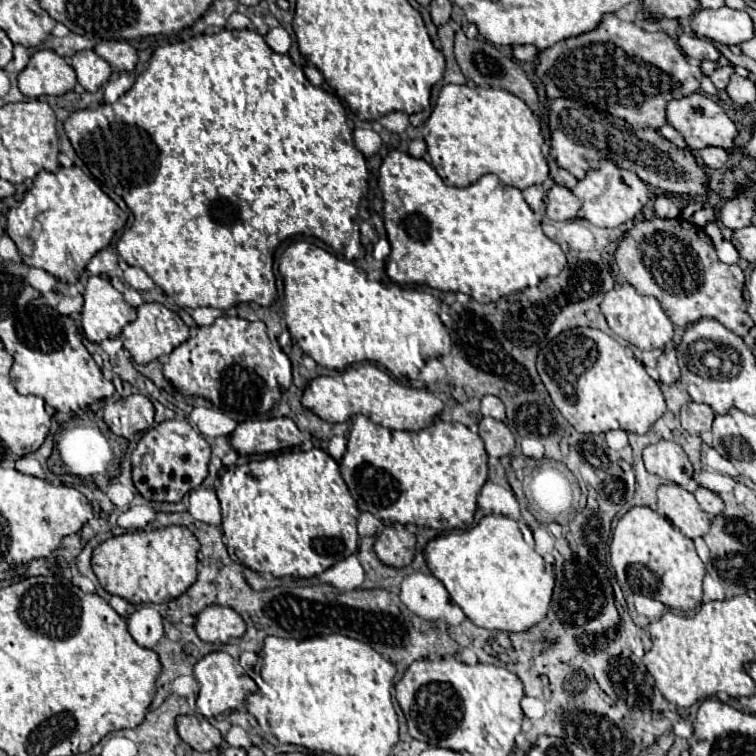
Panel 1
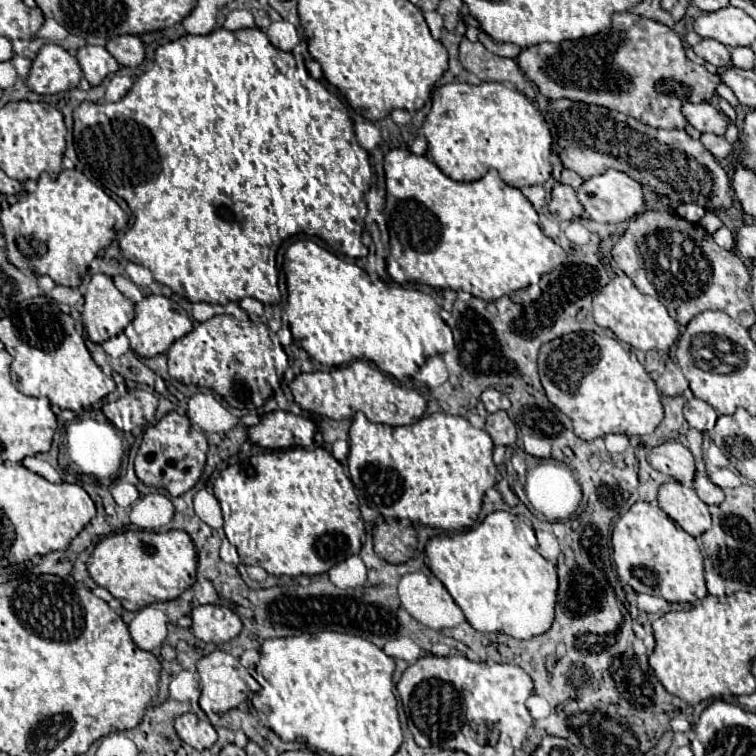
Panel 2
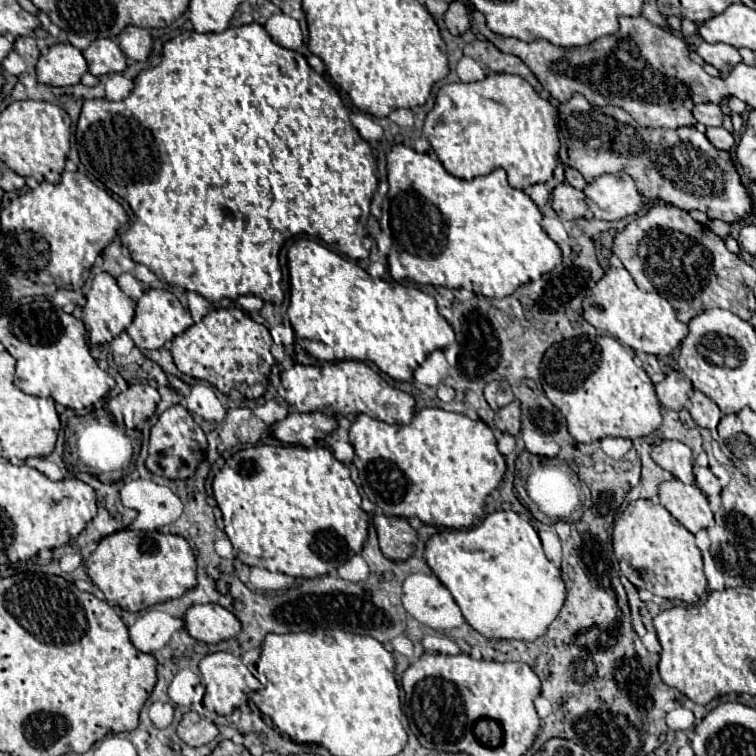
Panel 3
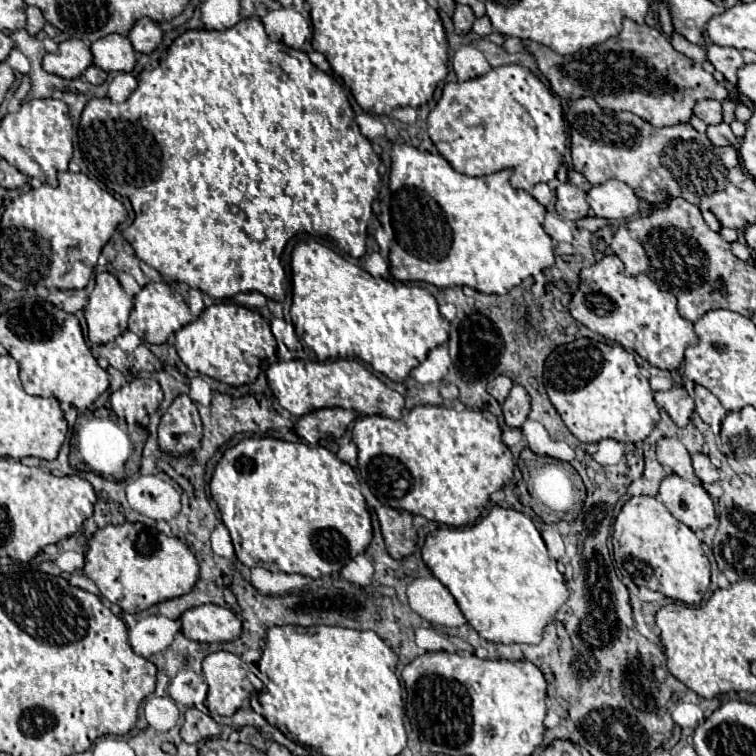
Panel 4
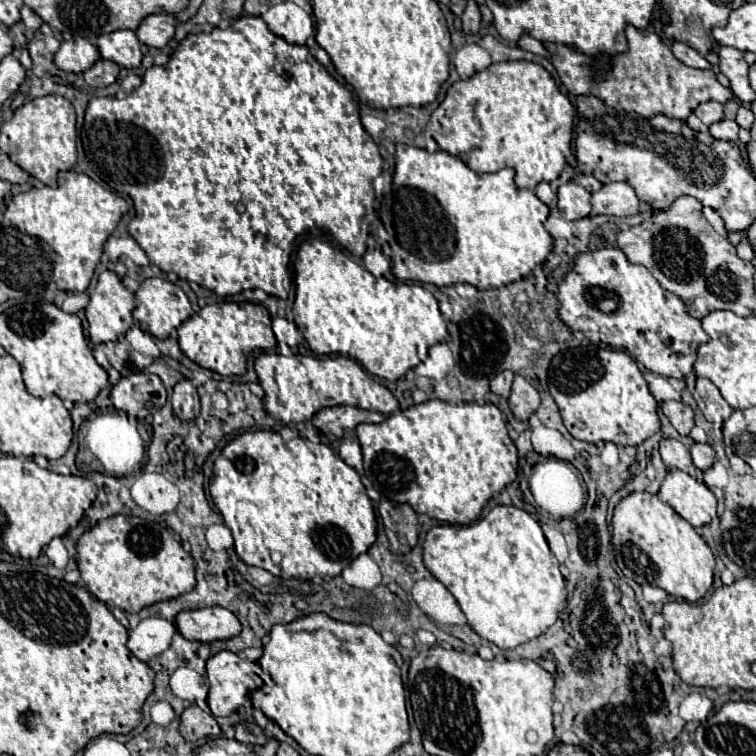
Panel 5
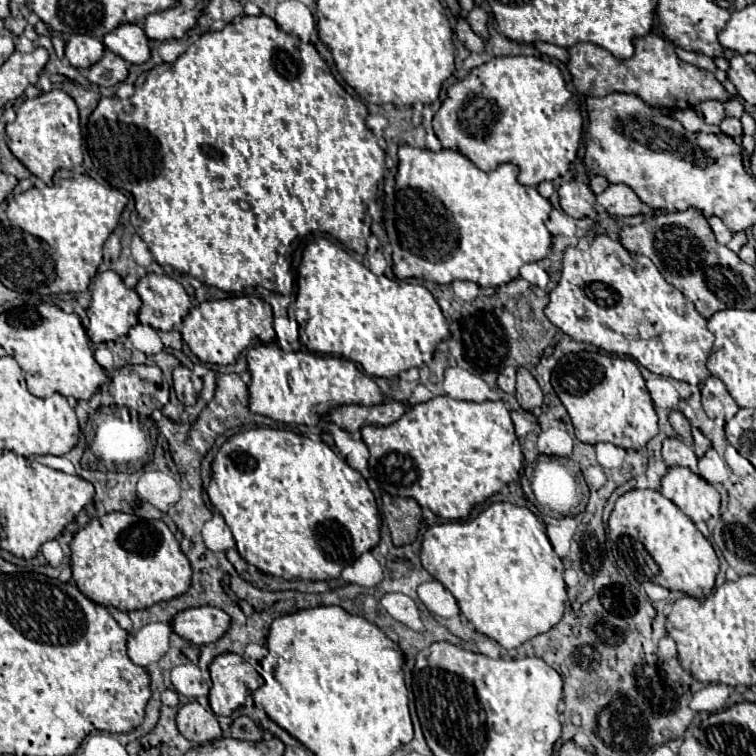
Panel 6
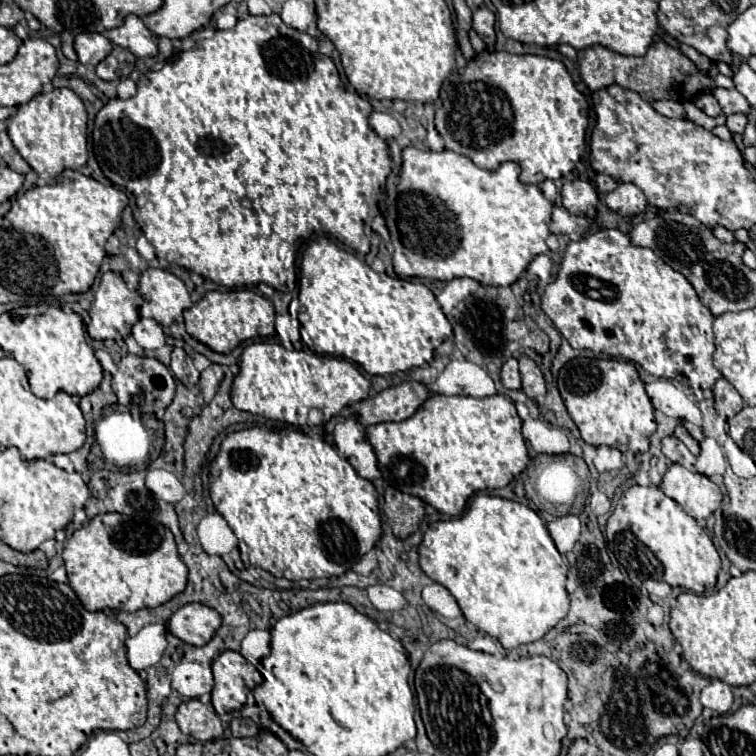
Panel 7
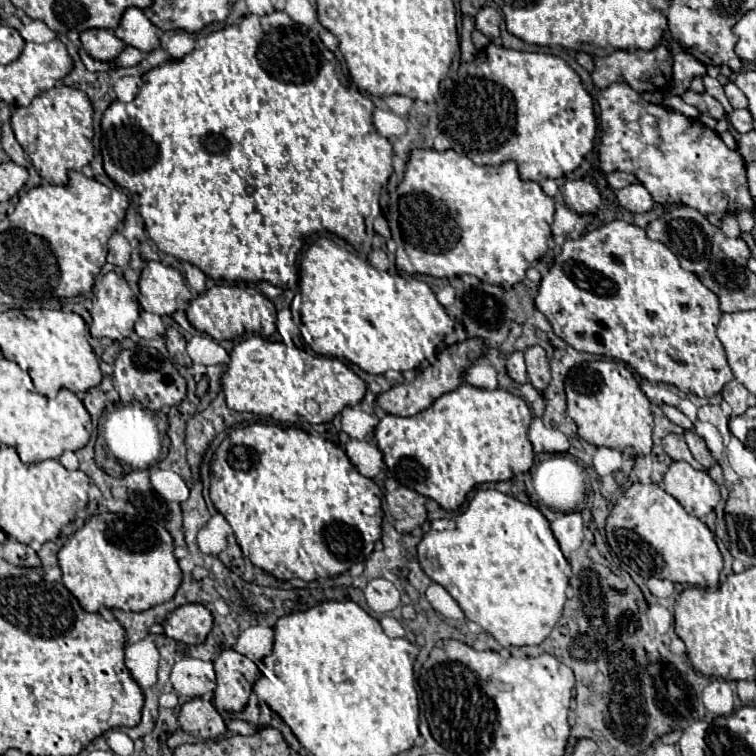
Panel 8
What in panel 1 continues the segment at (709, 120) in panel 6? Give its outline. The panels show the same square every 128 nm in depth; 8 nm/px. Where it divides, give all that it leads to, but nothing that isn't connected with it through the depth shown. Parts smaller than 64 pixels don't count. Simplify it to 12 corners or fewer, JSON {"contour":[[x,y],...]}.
{"contour":[[698,92],[672,100],[668,122],[690,150],[734,148],[734,122]]}

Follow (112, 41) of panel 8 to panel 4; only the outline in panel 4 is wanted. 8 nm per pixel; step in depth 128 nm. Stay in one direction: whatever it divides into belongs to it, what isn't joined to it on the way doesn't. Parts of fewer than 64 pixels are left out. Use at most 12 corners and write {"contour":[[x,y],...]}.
{"contour":[[82,40],[60,42],[46,54],[46,72],[80,78],[94,56]]}

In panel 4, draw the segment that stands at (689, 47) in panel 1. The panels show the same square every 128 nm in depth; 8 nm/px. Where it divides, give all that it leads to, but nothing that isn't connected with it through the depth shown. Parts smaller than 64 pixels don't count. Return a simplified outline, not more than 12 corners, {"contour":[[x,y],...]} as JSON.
{"contour":[[710,44],[706,48],[712,66],[738,86],[738,68],[744,66],[736,48]]}

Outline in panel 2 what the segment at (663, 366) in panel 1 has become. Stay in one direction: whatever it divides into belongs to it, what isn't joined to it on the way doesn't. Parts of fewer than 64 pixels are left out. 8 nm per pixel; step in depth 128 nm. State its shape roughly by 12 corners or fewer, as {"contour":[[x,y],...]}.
{"contour":[[666,362],[656,386],[662,396],[682,396],[688,380],[674,362]]}

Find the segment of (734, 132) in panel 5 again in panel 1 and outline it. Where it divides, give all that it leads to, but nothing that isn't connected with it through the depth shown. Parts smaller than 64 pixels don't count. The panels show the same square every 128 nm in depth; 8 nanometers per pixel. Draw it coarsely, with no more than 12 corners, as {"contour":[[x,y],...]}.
{"contour":[[718,146],[702,148],[700,156],[708,168],[720,168],[728,152]]}

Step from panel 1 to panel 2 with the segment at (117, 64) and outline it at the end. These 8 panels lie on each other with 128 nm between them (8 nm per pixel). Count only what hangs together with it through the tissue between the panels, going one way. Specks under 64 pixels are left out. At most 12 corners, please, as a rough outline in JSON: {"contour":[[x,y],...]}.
{"contour":[[136,34],[116,36],[106,44],[120,66],[144,62],[144,42]]}

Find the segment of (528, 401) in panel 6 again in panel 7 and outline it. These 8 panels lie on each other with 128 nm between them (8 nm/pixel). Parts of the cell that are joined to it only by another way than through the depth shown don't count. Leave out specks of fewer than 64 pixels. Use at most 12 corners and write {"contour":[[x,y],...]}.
{"contour":[[520,356],[522,390],[540,400],[546,384],[540,366]]}

